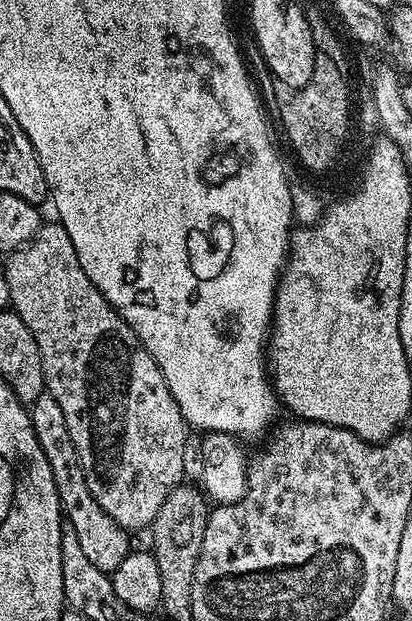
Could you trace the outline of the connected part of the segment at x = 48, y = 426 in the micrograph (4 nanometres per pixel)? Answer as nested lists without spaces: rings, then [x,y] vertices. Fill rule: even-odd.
[[[47,391],[29,408],[29,417],[33,423],[35,434],[39,438],[39,446],[43,446],[43,458],[47,458],[47,466],[51,466],[51,474],[55,474],[55,486],[59,490],[59,498],[64,519],[68,527],[75,530],[75,538],[79,538],[79,546],[87,559],[99,570],[112,574],[117,568],[117,561],[122,560],[131,551],[130,533],[120,528],[108,514],[95,502],[91,490],[85,481],[81,463],[77,461],[75,442],[71,442],[71,430],[67,430],[67,418],[63,418],[63,410],[59,410],[59,402],[51,398]]]

